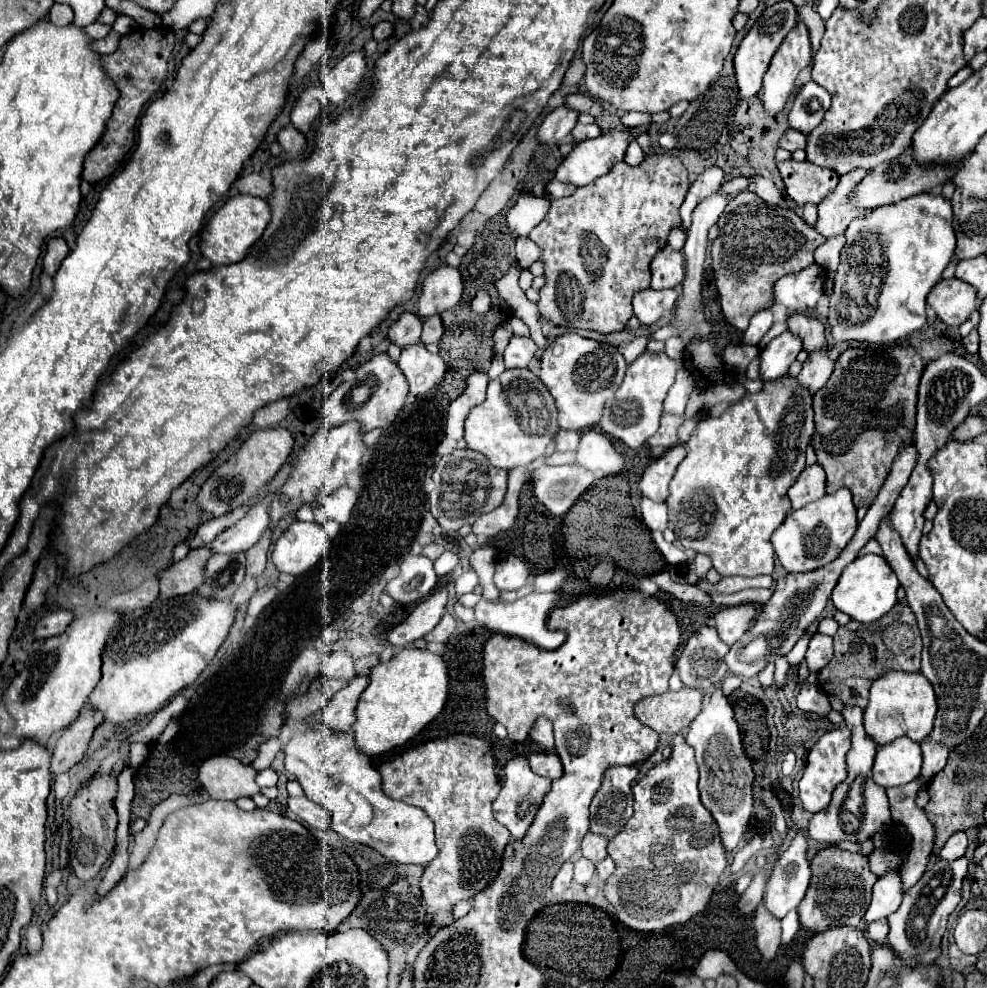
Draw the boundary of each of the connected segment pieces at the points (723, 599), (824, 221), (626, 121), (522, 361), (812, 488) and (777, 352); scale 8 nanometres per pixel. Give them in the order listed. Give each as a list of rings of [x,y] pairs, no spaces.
[[[744,589],[732,595],[718,595],[710,593],[712,601],[718,605],[740,605],[740,603],[754,603],[754,605],[766,605],[772,597],[770,589]]]
[[[854,169],[842,175],[836,191],[818,205],[816,227],[824,237],[844,235],[852,219],[864,217],[864,211],[858,211],[846,203],[846,195],[854,189],[854,183],[858,183],[858,179],[862,179],[864,175],[866,175],[864,169]]]
[[[624,112],[620,116],[621,122],[627,127],[638,127],[649,125],[651,123],[651,115],[640,112]]]
[[[512,337],[510,343],[504,349],[504,363],[506,369],[514,369],[514,367],[528,367],[530,359],[534,357],[536,351],[536,343],[530,337]]]
[[[818,463],[804,467],[798,481],[788,491],[792,509],[800,509],[806,503],[812,503],[824,495],[826,495],[826,471]]]
[[[784,331],[760,351],[760,379],[764,383],[786,375],[796,355],[802,351],[802,343],[790,331]]]

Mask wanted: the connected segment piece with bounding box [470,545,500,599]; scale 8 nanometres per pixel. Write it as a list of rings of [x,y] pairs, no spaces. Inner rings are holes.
[[[482,545],[478,549],[474,549],[472,557],[470,557],[470,565],[472,569],[478,573],[480,577],[480,587],[482,587],[482,597],[486,599],[498,599],[498,589],[494,587],[492,575],[494,575],[494,549],[490,545]]]

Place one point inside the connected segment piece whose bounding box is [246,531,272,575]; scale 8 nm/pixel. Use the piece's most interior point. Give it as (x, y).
(257, 555)

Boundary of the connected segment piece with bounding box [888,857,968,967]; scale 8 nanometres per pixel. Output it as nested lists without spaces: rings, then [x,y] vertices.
[[[960,857],[956,861],[938,859],[934,865],[928,867],[922,879],[908,893],[904,893],[904,899],[898,911],[894,911],[894,915],[888,917],[890,949],[906,965],[918,967],[918,965],[934,963],[934,959],[940,955],[940,941],[948,925],[948,915],[962,901],[962,883],[966,873],[968,873],[966,857]]]

